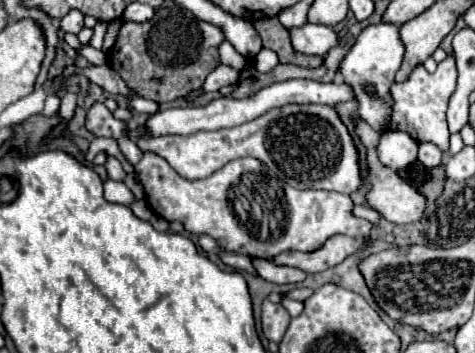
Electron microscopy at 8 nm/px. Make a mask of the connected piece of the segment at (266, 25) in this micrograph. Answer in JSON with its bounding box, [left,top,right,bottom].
[253,16,323,68]

